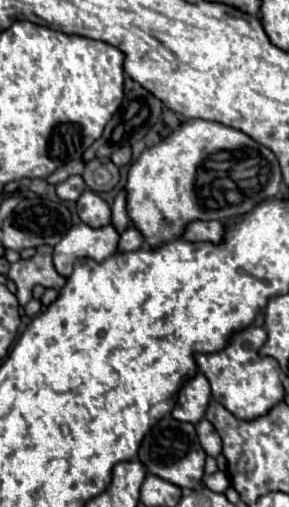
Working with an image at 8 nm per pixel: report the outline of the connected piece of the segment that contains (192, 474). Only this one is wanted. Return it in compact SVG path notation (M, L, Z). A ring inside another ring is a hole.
M170 414L164 416L142 440L140 452L138 452L140 462L156 476L180 486L180 488L194 488L202 478L204 478L204 460L206 452L202 450L196 430L188 422L178 422Z

